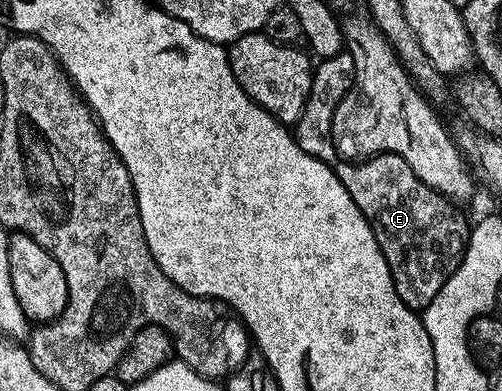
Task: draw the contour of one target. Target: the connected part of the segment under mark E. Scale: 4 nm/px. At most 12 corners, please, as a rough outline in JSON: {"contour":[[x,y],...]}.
{"contour":[[354,57],[315,64],[296,144],[332,168],[420,313],[470,223],[402,157],[340,158],[329,119]]}

